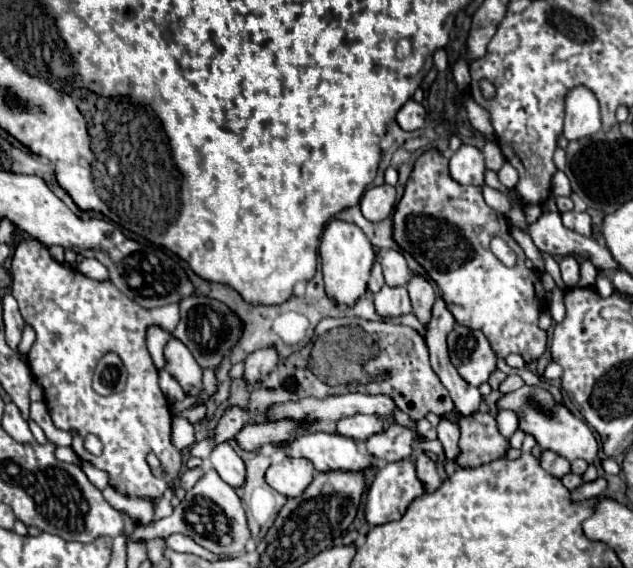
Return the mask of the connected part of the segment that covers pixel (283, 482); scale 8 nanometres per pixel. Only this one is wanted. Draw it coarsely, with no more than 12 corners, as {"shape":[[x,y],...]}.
{"shape":[[287,457],[265,481],[285,497],[299,497],[315,477],[307,459]]}

